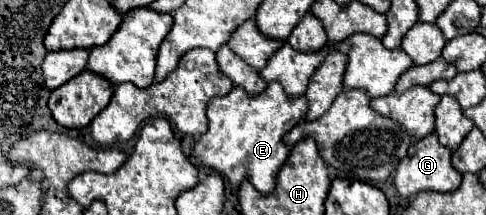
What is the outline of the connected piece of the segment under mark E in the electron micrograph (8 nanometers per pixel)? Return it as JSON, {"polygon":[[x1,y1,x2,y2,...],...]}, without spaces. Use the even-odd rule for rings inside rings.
{"polygon":[[273,82,267,86,265,92,261,92,259,96,247,96,243,88,233,88,229,94,213,98,207,104,207,118,209,118,209,130,195,142,193,146,193,156,207,168,215,170,217,174,221,174,231,190,239,190,239,186,247,180,255,186,257,192,267,194,275,188,277,184,277,174,281,170,281,166,287,160,287,146,283,144,283,136,301,122,301,118,305,116,307,110,307,100,301,98,289,98,285,94,285,90,281,88,281,84]]}

